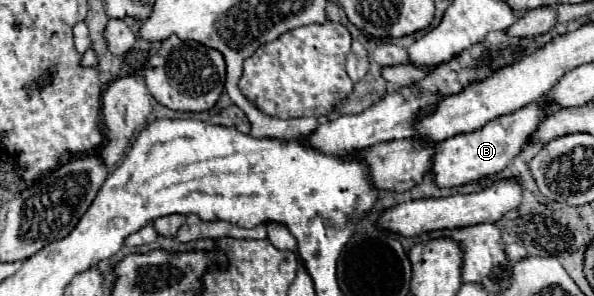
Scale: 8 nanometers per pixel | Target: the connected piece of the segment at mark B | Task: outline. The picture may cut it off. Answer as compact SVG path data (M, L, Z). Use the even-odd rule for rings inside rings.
M543 98L537 104L527 104L507 116L499 116L479 130L457 134L435 146L435 164L431 164L431 176L439 188L457 188L477 182L489 174L501 172L527 144L531 132L545 118Z

